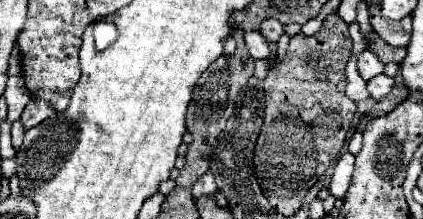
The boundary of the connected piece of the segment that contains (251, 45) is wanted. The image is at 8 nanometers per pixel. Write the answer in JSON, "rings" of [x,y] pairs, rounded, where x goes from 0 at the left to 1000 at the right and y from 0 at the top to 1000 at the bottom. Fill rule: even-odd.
{"rings":[[[591,142],[591,151],[577,151],[577,196],[582,196],[582,224],[586,242],[600,260],[600,269],[624,269],[638,251],[638,224],[624,187],[624,169],[605,142]]]}

